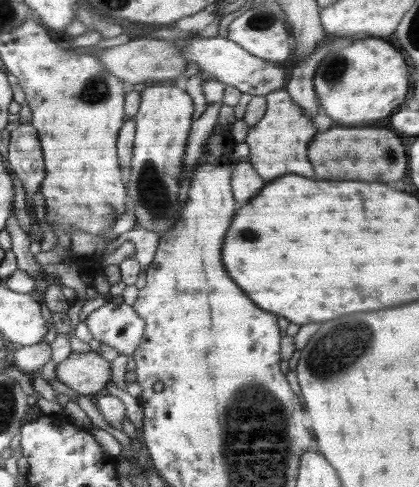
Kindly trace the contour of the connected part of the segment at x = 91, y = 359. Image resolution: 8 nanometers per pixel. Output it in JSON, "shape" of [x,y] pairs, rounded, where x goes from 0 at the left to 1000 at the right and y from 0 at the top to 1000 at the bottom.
{"shape":[[[229,721],[167,727],[134,752],[134,776],[193,811],[224,811],[253,797],[267,782],[258,739]]]}

